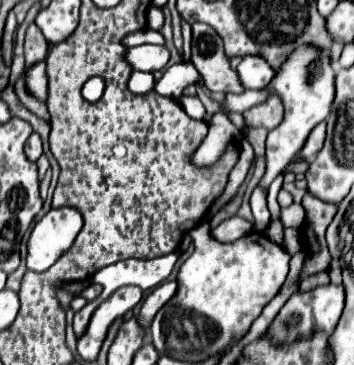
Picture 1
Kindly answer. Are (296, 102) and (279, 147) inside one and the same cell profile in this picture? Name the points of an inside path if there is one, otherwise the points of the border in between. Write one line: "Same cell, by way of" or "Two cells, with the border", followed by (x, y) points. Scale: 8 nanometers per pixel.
Same cell, by way of (290, 125)

